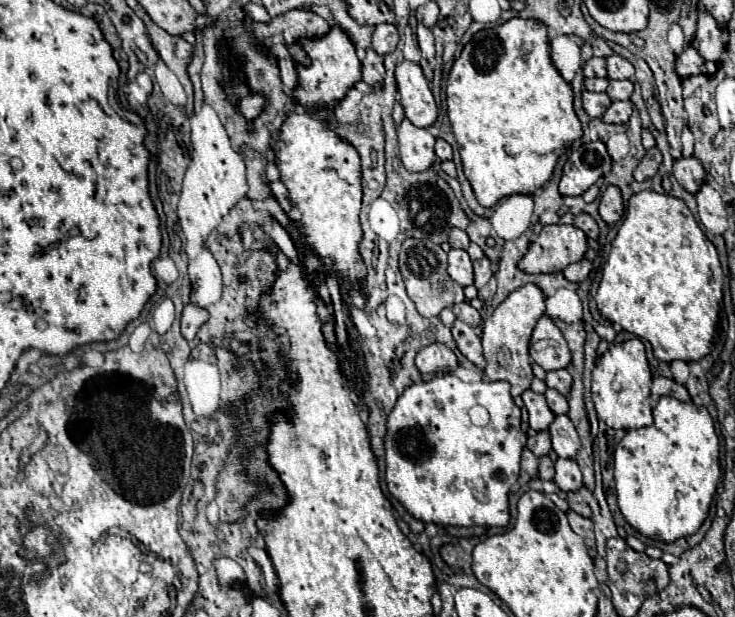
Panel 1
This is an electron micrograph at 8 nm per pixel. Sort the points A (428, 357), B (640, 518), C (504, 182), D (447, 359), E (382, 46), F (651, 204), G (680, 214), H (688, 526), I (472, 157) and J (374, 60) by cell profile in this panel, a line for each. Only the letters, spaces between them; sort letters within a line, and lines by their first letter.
A D
B H
C I
E
F G
J

